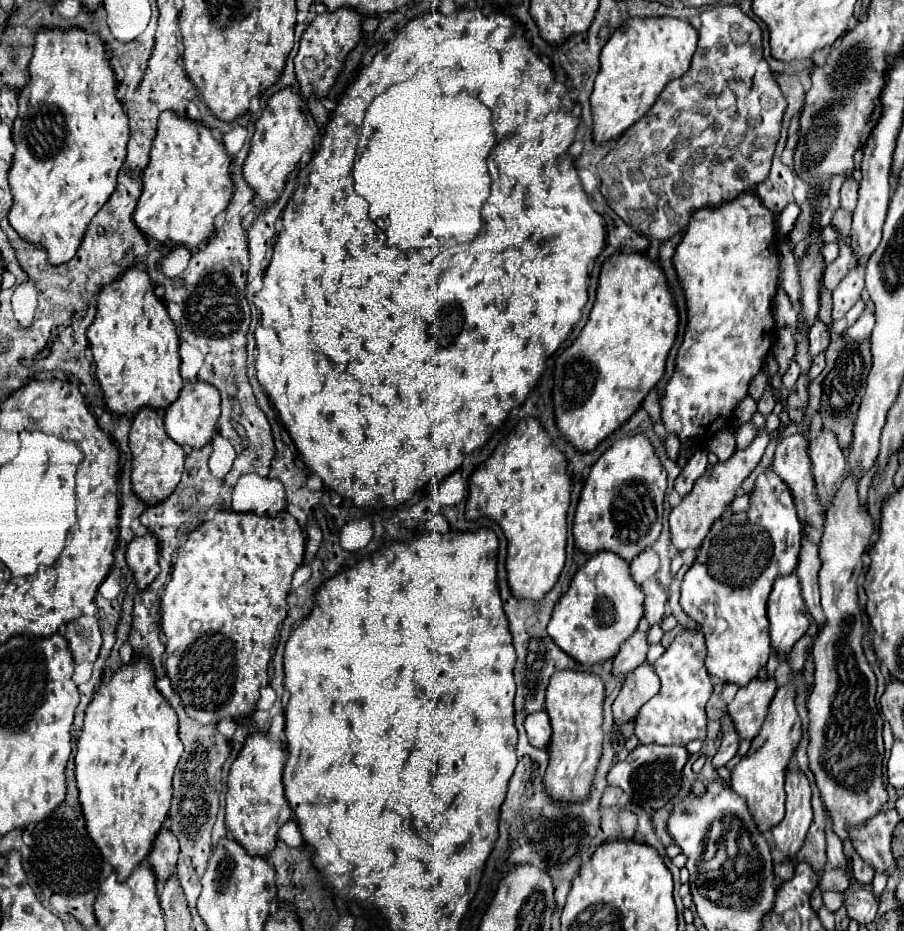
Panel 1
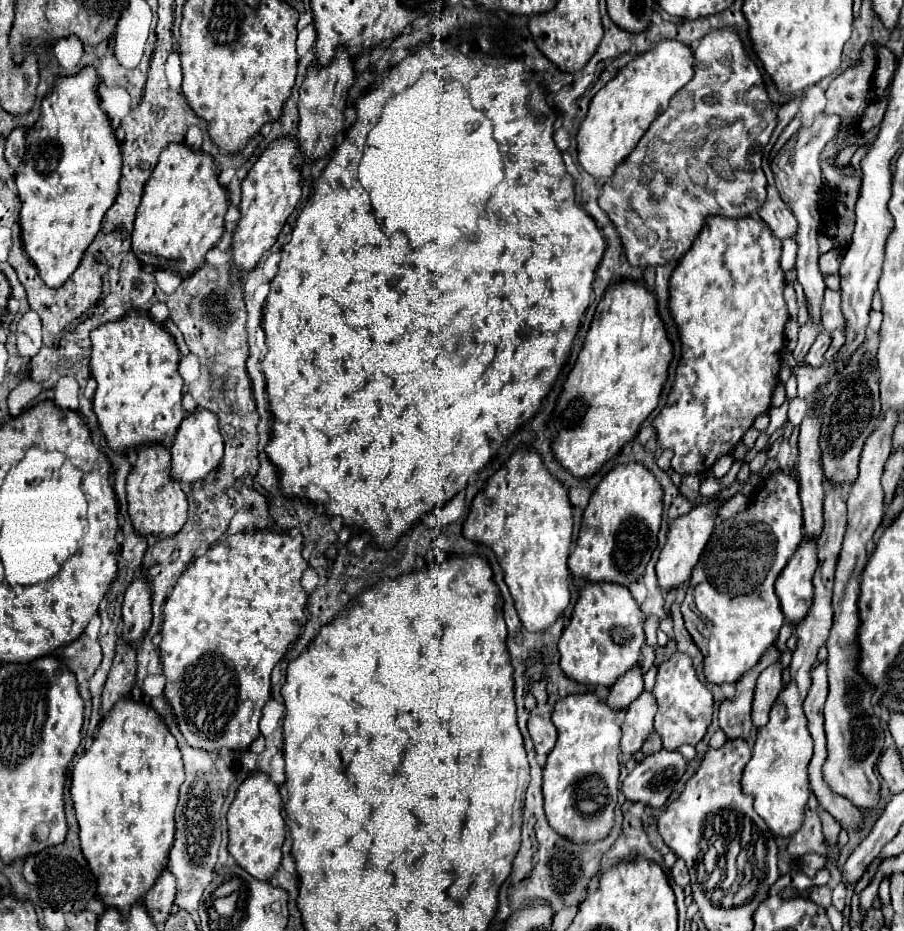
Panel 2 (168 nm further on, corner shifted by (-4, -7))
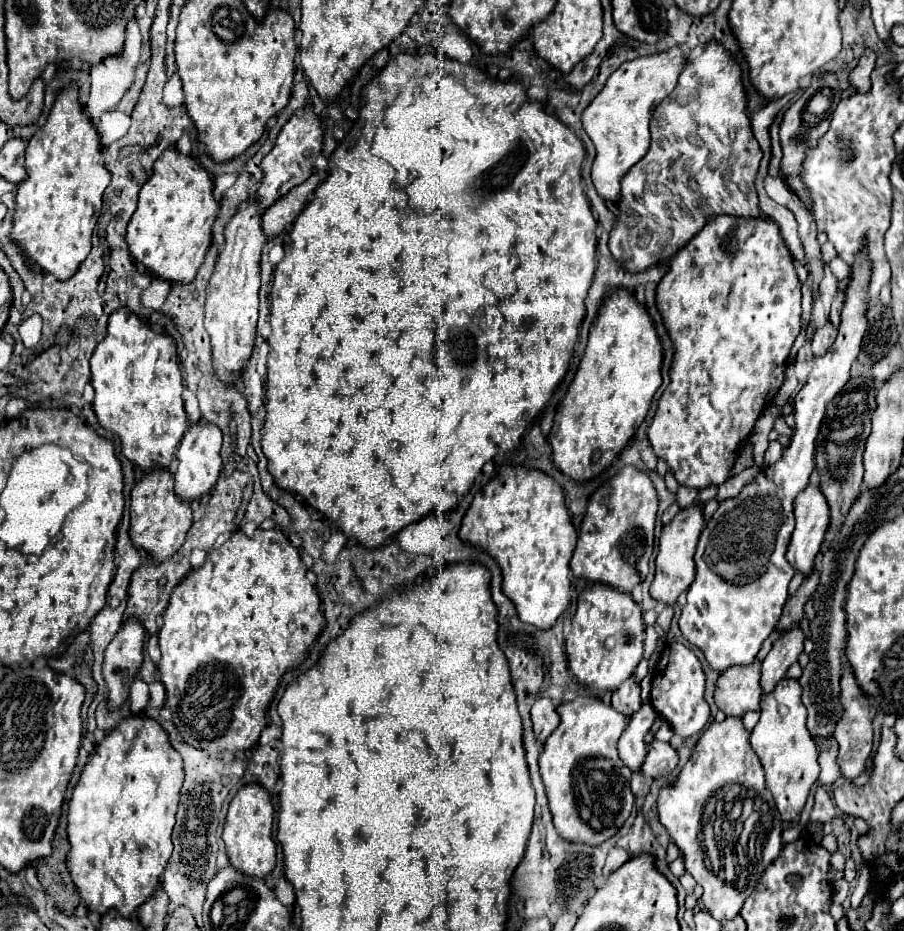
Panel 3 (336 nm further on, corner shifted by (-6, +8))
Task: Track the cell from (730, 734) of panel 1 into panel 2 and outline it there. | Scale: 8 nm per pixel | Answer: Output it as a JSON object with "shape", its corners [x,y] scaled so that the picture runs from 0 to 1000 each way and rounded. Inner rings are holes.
{"shape":[[[857,694],[851,696],[848,705],[844,705],[844,709],[840,709],[840,713],[831,722],[826,722],[826,726],[822,726],[822,730],[817,730],[813,735],[813,739],[815,739],[813,750],[802,752],[798,756],[795,780],[804,788],[804,793],[824,795],[829,791],[829,786],[833,782],[833,778],[831,778],[831,752],[833,752],[835,730],[848,715],[853,715],[860,709],[860,705],[862,705],[862,700],[857,698]]]}

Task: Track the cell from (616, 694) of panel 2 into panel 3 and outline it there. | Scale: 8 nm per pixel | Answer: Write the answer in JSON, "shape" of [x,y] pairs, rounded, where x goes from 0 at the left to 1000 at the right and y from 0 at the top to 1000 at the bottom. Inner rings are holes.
{"shape":[[[698,727],[696,731],[691,731],[691,736],[687,736],[687,740],[683,740],[676,749],[676,759],[680,764],[685,764],[691,770],[698,770],[707,764],[709,759],[709,740],[702,734],[702,729]]]}

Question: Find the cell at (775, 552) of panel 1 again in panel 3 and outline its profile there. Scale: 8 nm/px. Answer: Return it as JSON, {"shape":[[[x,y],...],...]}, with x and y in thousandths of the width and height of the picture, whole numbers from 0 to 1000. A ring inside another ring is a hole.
{"shape":[[[950,274],[944,287],[944,302],[937,310],[928,360],[913,381],[895,388],[897,401],[877,431],[879,463],[864,493],[857,499],[842,504],[815,534],[798,538],[773,577],[769,594],[771,615],[760,635],[760,650],[751,663],[751,676],[764,693],[778,699],[787,719],[795,723],[809,714],[831,714],[844,689],[855,680],[864,663],[871,646],[871,633],[879,618],[879,611],[868,598],[879,568],[877,540],[902,504],[902,472],[906,467],[915,433],[939,409],[939,396],[952,375],[959,351],[957,315],[961,293],[961,280],[957,274]]]}

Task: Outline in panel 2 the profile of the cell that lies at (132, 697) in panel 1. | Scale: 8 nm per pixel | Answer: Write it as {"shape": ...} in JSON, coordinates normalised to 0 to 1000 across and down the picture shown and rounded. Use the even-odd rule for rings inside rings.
{"shape":[[[145,748],[132,752],[107,782],[101,803],[85,816],[76,846],[87,883],[90,913],[107,943],[107,960],[116,973],[129,973],[132,980],[143,980],[145,971],[154,969],[171,950],[178,932],[185,928],[185,917],[191,907],[191,872],[202,838],[200,808],[180,771],[158,752],[145,752]]]}

